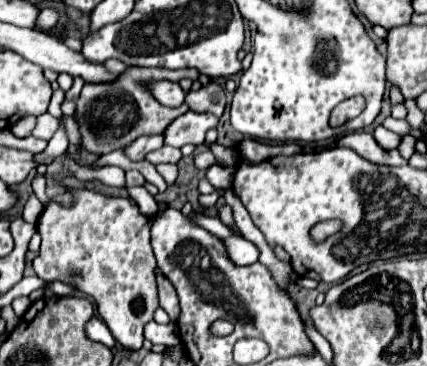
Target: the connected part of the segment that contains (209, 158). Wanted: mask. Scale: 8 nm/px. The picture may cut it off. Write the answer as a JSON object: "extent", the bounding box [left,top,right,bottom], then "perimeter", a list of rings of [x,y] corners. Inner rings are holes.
{"extent":[195,148,221,170],"perimeter":[[[209,148],[203,150],[203,152],[195,158],[195,166],[197,166],[199,170],[207,170],[207,168],[213,166],[213,164],[221,164],[221,160],[217,160],[215,154],[213,154]]]}

